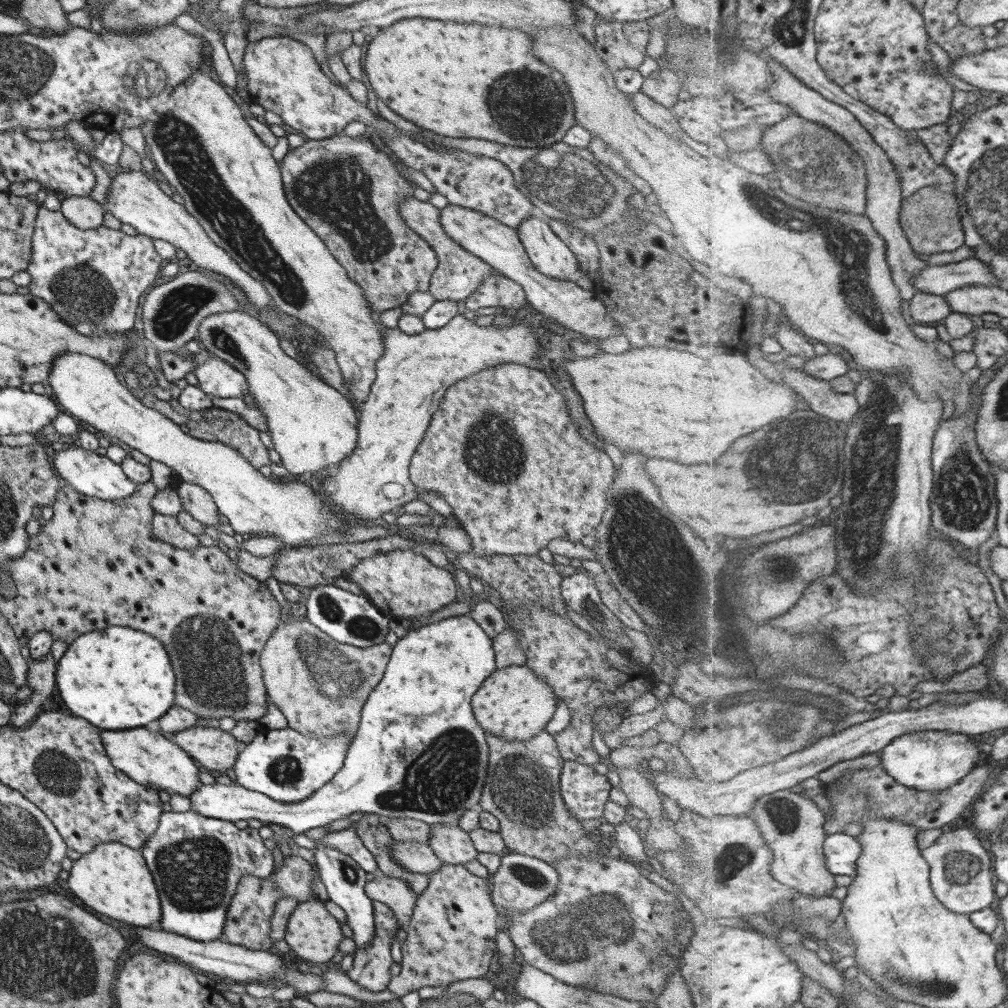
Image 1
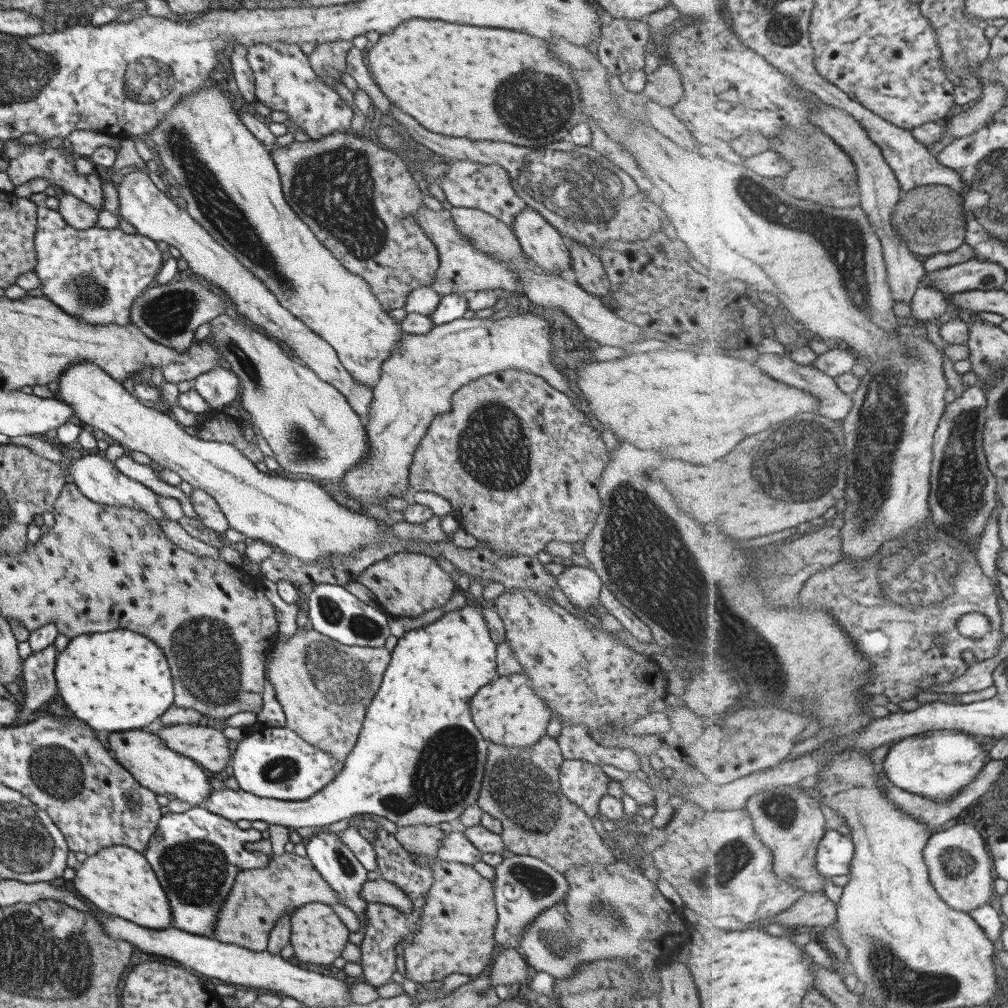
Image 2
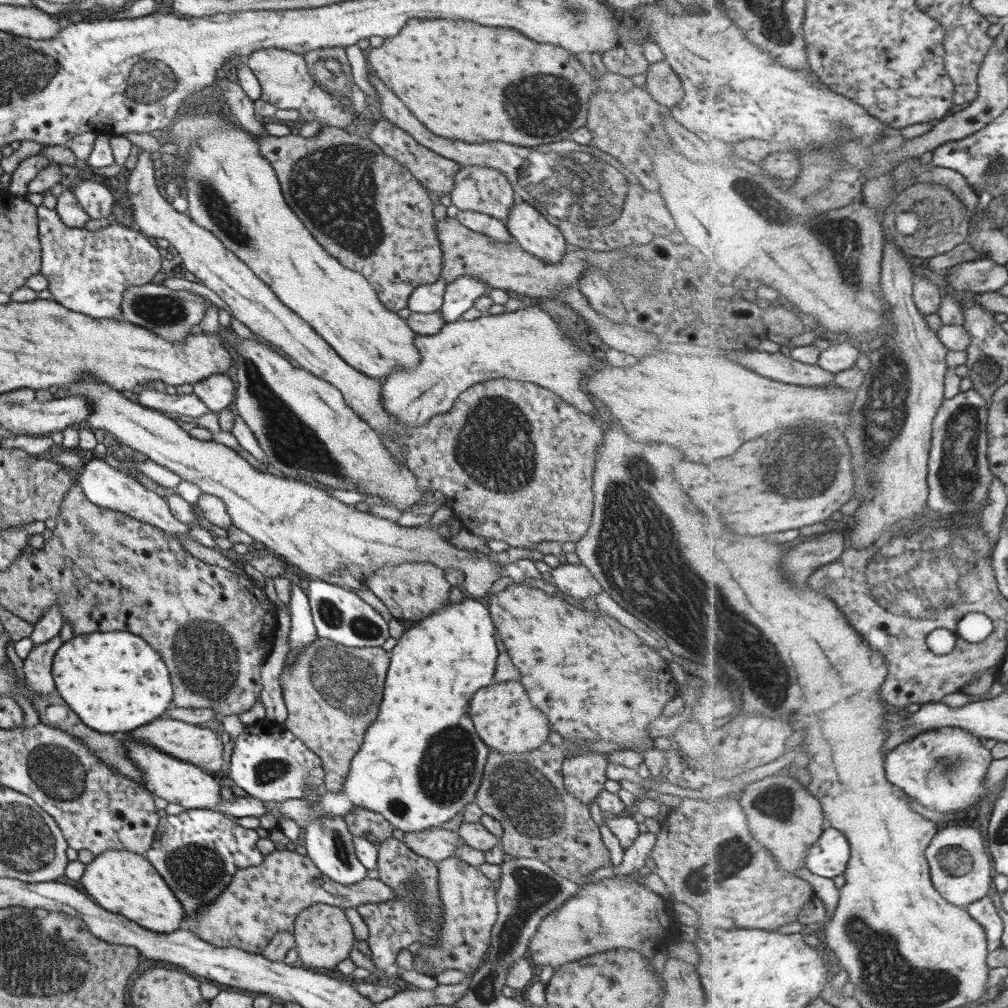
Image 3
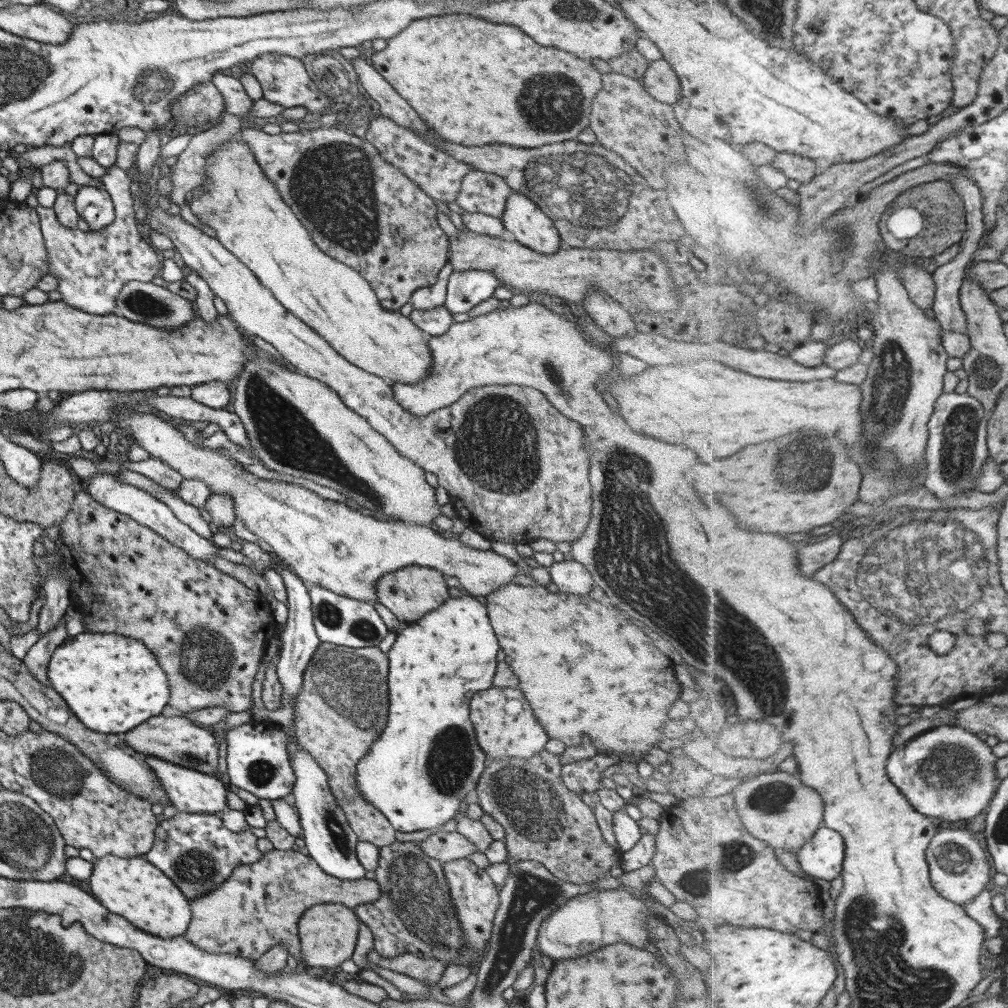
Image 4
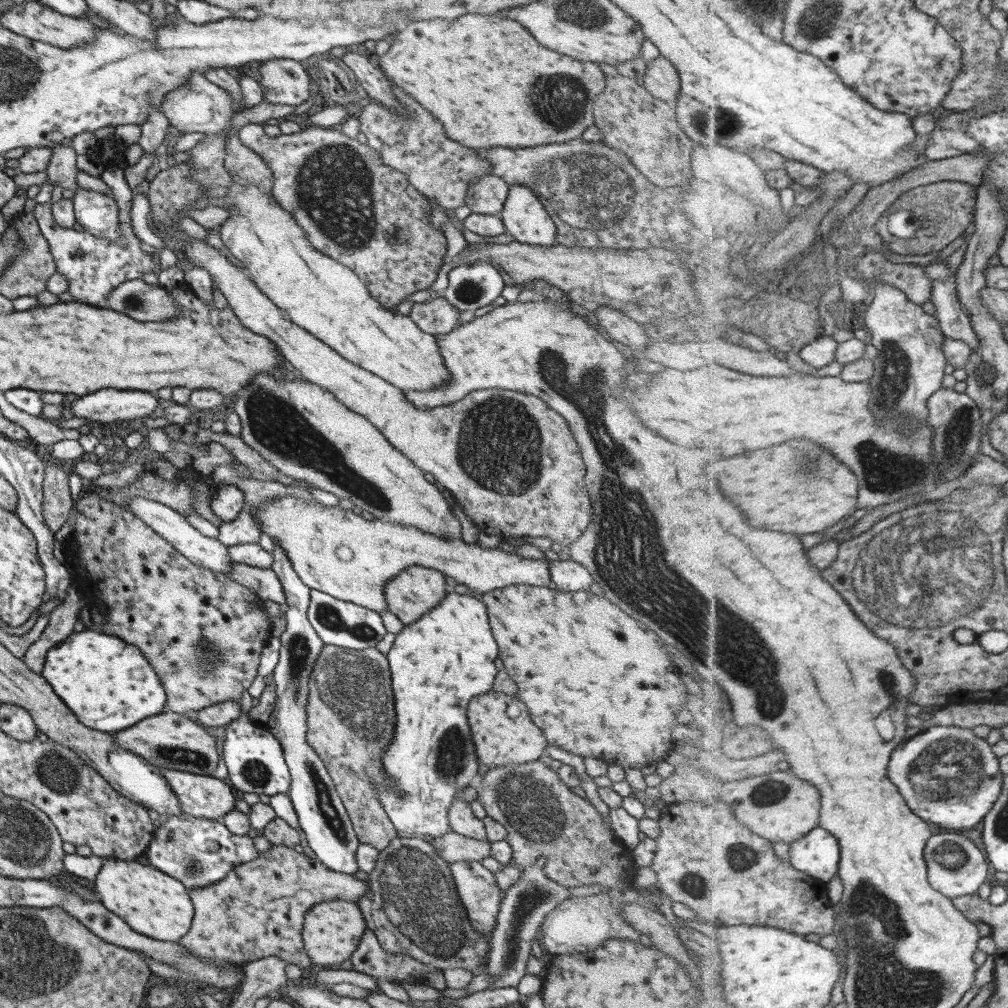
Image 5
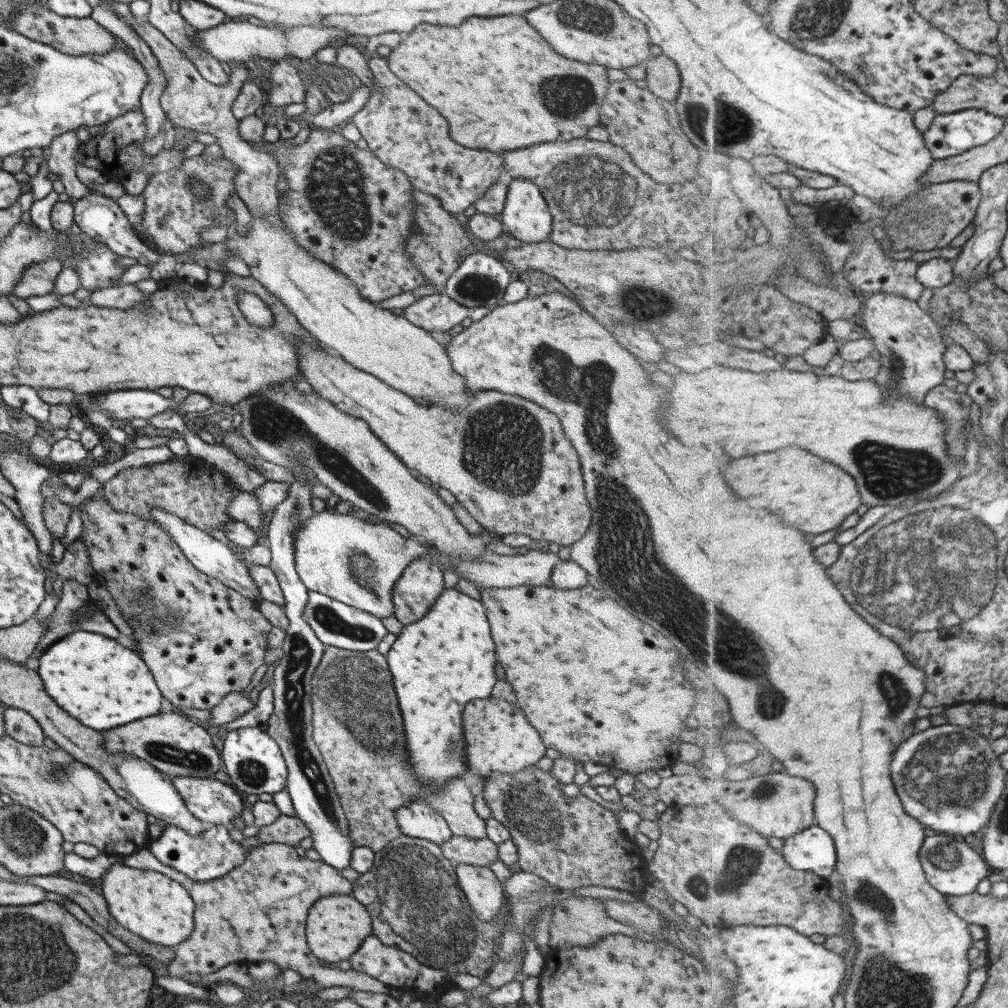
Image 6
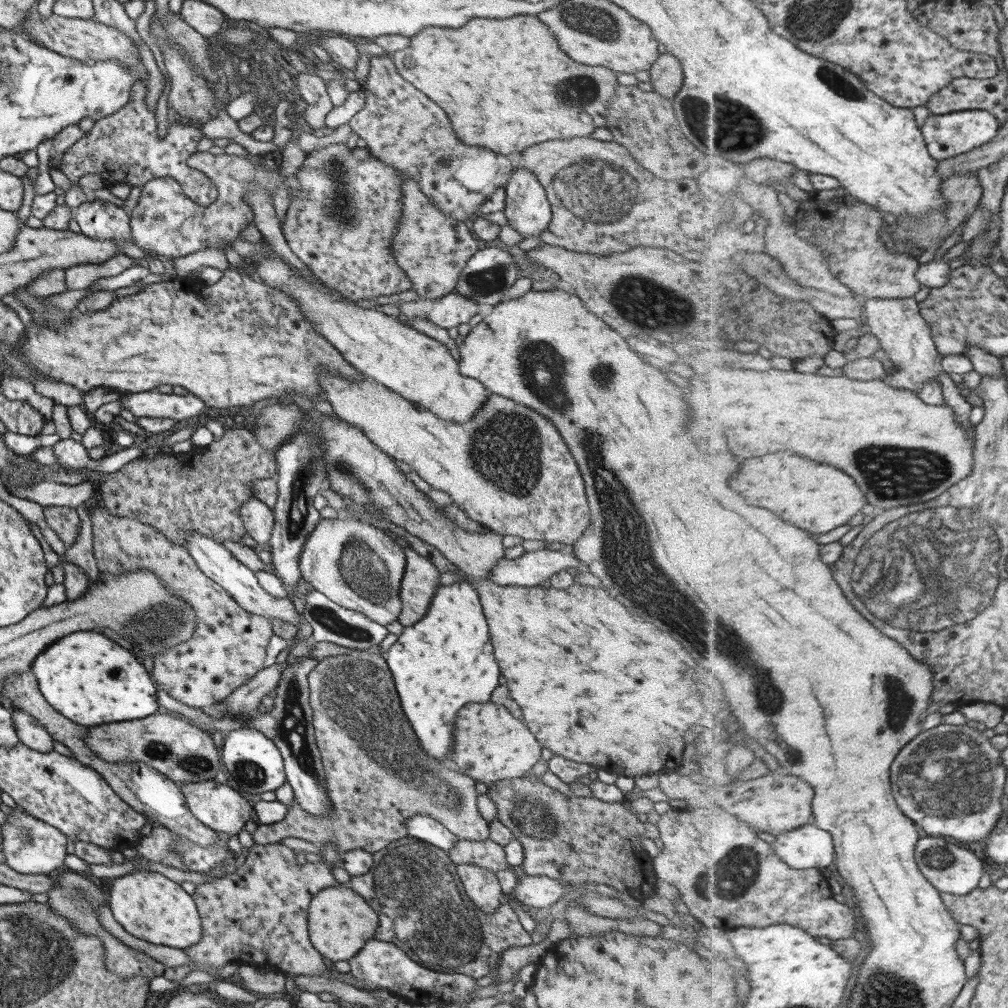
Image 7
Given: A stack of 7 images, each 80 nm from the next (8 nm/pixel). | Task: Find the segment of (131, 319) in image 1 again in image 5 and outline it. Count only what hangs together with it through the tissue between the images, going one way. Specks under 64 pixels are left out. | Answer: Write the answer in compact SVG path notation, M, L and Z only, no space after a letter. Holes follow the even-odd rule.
M107 167L100 174L101 180L111 188L113 202L117 206L117 220L119 220L120 238L116 242L109 242L106 238L97 238L88 232L75 231L72 228L61 228L53 221L50 204L35 204L33 217L38 229L48 244L49 252L55 263L55 270L68 280L66 290L78 303L85 303L91 307L108 308L106 298L111 289L122 282L139 279L141 274L154 271L155 265L151 261L151 250L135 237L131 231L129 217L133 191L127 187L123 179L123 168Z

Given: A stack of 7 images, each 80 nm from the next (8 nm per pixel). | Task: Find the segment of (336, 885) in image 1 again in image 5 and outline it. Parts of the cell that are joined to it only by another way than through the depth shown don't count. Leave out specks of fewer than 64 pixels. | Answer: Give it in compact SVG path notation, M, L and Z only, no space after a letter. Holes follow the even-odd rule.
M277 543L272 545L273 564L270 570L279 580L284 593L285 602L282 609L287 624L285 624L285 631L279 637L278 661L271 671L273 685L275 685L275 704L265 725L282 748L282 758L290 774L286 795L295 811L301 837L305 838L315 858L330 871L352 875L358 870L354 854L360 842L352 830L348 814L343 808L324 764L306 739L308 678L324 644L307 621L310 590L293 572L285 552L278 547Z

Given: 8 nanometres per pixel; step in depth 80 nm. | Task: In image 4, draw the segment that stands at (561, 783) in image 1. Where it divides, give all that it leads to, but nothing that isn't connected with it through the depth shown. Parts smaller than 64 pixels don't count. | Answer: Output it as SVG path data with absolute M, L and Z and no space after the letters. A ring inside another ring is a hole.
M597 752L594 757L584 761L580 760L563 765L560 768L560 780L565 787L578 795L580 792L589 794L601 787L599 773L616 762L617 756L615 754Z

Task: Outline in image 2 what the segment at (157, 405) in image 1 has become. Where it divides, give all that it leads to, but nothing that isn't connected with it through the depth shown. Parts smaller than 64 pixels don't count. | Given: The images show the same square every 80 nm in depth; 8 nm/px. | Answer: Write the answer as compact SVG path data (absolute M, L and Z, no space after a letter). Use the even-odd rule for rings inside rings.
M219 409L208 410L208 419L202 425L195 425L197 434L195 437L201 440L219 441L232 444L245 458L253 464L262 460L261 451L257 443L248 442L240 432L238 419L227 421L225 415Z

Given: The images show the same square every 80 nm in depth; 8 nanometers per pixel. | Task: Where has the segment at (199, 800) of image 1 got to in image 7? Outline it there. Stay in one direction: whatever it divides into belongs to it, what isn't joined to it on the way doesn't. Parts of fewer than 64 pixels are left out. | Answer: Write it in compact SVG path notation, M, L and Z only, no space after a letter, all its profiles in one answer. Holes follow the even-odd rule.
M460 579L449 586L439 585L426 610L421 620L402 629L396 641L382 655L392 676L401 708L421 748L427 752L425 755L428 758L441 763L450 751L450 746L454 744L451 740L451 730L457 708L461 708L467 702L487 702L489 692L493 692L499 682L499 670L491 654L487 624L477 592L473 590L471 584ZM416 814L405 823L407 837L422 840L447 852L458 840L447 829L426 814Z

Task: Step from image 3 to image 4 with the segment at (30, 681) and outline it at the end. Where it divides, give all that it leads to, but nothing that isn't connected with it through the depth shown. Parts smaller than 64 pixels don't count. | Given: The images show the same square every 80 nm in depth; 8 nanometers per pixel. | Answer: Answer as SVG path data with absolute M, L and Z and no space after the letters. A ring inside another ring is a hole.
M61 617L59 624L39 636L37 641L27 650L20 660L25 668L35 677L35 680L43 686L49 686L49 678L46 675L46 666L53 649L64 642L68 637L65 632L65 620Z

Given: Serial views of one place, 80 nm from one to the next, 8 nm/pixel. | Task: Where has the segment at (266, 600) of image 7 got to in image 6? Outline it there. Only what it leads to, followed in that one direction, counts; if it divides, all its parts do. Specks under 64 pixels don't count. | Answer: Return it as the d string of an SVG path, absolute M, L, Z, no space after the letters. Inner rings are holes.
M150 507L150 517L160 529L163 529L170 536L171 540L173 540L177 548L179 548L183 556L185 556L185 559L196 570L203 572L203 575L207 575L211 577L211 579L217 580L217 583L225 585L227 589L239 593L243 599L253 602L252 606L254 608L258 607L262 601L261 596L259 596L255 584L251 582L251 576L247 574L247 567L233 556L233 552L227 545L213 539L213 537L205 531L187 524L185 521L173 516L162 508Z

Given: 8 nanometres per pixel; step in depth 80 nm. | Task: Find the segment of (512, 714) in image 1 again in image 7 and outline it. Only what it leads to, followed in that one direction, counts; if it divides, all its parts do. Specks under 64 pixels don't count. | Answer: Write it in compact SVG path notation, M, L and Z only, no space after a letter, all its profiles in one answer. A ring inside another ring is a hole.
M465 704L455 714L453 745L446 754L464 775L490 786L503 779L518 779L539 762L541 746L522 720L517 720L499 704Z

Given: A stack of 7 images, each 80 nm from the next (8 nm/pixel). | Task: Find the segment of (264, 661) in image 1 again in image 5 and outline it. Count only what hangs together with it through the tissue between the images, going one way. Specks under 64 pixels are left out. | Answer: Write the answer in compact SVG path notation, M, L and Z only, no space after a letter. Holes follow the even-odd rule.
M323 645L318 657L316 658L315 664L309 673L308 684L307 684L307 704L306 704L306 739L309 746L315 751L315 754L321 759L324 764L328 775L330 776L336 793L342 802L345 812L348 814L352 830L356 835L357 840L361 844L368 844L378 851L383 850L393 838L396 838L396 830L391 825L391 821L388 819L382 804L378 800L378 796L375 794L372 786L386 786L386 784L392 784L388 779L386 772L382 769L381 757L382 752L386 750L389 742L391 742L391 736L393 736L393 696L390 686L390 672L388 671L388 662L386 657L379 653L375 647L366 648L362 651L352 651L347 648L341 648L331 645Z

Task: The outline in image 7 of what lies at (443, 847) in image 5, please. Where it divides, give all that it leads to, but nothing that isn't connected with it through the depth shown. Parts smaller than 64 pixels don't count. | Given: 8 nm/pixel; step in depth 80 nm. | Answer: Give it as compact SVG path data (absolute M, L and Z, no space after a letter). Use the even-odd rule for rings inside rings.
M458 839L454 847L447 850L447 854L455 865L477 865L492 873L509 868L503 847L489 839L481 841Z

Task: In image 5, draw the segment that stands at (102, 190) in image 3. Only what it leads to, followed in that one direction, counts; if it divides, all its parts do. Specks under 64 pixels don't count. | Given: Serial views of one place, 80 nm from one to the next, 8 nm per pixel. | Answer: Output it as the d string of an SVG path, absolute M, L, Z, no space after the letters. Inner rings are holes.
M78 189L72 196L72 210L77 224L97 238L116 242L120 238L117 206L107 195L89 189Z

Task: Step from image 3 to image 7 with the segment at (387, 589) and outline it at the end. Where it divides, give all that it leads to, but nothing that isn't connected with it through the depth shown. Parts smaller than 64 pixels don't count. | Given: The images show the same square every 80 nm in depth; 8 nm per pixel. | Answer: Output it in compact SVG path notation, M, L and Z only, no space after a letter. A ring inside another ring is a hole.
M411 547L405 548L405 569L399 584L401 613L397 622L409 627L421 620L424 610L439 586L439 572L429 559L419 556Z

